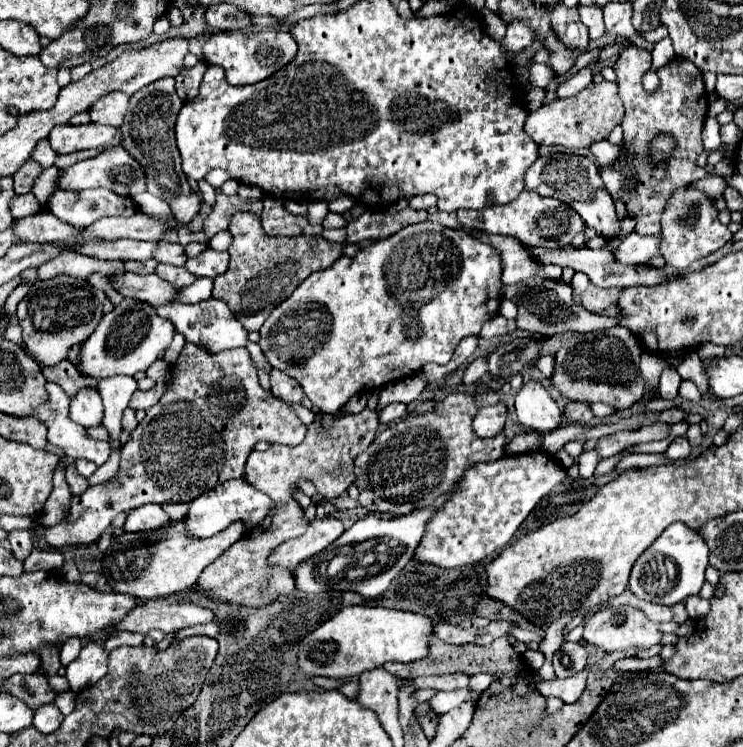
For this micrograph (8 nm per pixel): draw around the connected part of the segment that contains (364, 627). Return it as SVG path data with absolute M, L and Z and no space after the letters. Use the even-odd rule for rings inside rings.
M351 605L341 609L335 617L319 625L313 633L307 633L297 649L297 665L303 669L303 673L315 677L331 677L331 679L353 679L359 677L363 671L375 669L385 665L387 661L397 661L397 663L411 663L421 657L429 655L429 639L433 637L431 633L433 623L429 617L421 613L405 613L397 609L385 609L385 607L369 607L369 605Z

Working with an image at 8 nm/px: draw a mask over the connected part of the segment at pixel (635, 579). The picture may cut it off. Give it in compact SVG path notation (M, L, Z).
M673 523L635 561L629 577L629 589L639 599L657 605L681 603L685 601L685 597L697 595L701 585L705 583L705 569L709 565L707 557L709 557L709 549L703 537L697 531L685 527L685 523Z

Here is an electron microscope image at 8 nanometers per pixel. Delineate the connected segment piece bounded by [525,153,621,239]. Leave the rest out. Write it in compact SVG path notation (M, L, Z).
M555 153L547 157L539 157L527 171L525 171L525 189L535 191L541 197L555 197L569 207L573 207L587 227L593 227L599 235L605 233L607 239L619 233L621 221L615 215L615 203L603 189L603 181L599 175L599 167L589 157Z

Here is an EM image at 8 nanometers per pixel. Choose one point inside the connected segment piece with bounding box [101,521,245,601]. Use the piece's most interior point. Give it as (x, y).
(146, 565)

